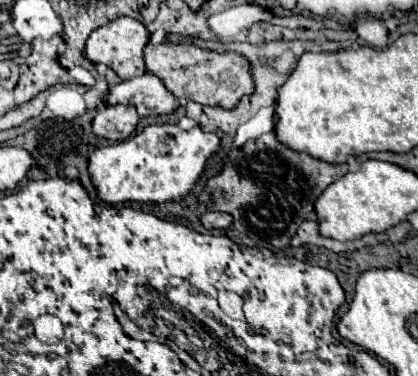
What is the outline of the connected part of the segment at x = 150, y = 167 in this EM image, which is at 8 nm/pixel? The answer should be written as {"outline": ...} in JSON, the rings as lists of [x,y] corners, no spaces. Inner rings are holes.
{"outline":[[[148,125],[142,133],[126,141],[96,149],[90,155],[90,177],[98,195],[106,203],[166,203],[184,199],[200,181],[208,159],[220,151],[220,137],[214,131],[194,127],[190,131],[178,125]]]}

